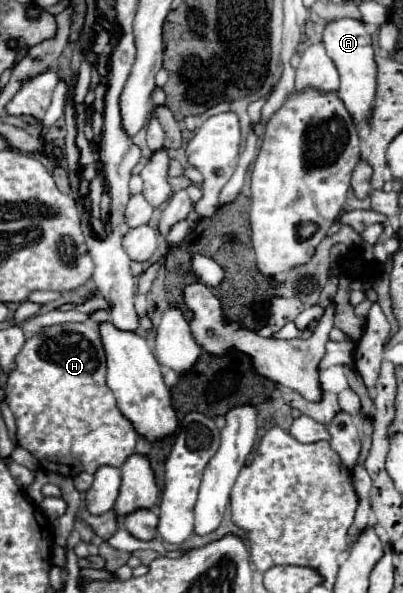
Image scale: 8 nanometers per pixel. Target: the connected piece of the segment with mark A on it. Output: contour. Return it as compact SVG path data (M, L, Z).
M337 18L327 24L327 28L323 32L323 44L341 76L339 98L343 98L343 102L345 102L347 110L351 112L351 116L355 118L355 122L367 120L371 114L371 102L375 98L375 76L377 76L377 64L373 58L369 32L365 30L361 20Z

